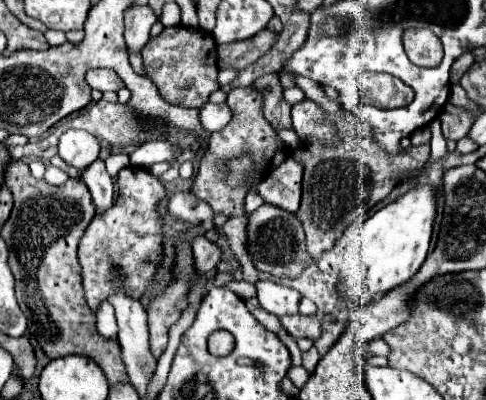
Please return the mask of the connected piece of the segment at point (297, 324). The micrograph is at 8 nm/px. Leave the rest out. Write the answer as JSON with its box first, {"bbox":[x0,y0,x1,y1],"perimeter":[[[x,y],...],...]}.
{"bbox":[279,315,321,341],"perimeter":[[[287,315],[287,317],[281,317],[279,321],[285,327],[285,331],[289,331],[289,335],[293,335],[293,339],[307,337],[307,339],[315,341],[321,335],[321,321],[317,317],[307,317],[307,315],[289,317]]]}

